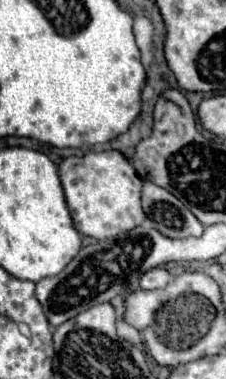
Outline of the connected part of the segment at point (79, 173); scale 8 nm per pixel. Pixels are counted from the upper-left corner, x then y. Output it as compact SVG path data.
M88 151L84 157L64 157L58 165L58 175L78 233L102 241L130 231L146 219L140 205L142 179L120 151Z

